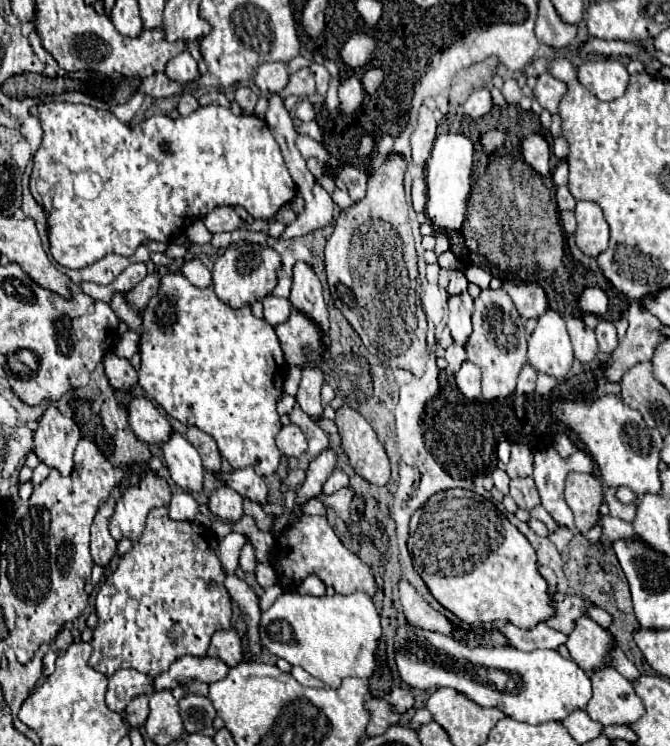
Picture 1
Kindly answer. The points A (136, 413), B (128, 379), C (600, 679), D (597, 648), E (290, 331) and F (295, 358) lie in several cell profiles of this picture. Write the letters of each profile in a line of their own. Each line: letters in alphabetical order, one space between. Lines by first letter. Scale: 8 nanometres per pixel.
A
B
C
D
E F

